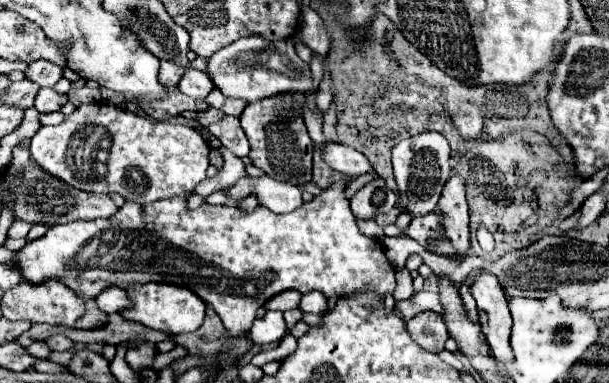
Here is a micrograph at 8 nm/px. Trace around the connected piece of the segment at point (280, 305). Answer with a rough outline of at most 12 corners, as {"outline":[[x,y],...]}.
{"outline":[[295,290],[273,296],[267,310],[291,310],[301,302],[301,292]]}

